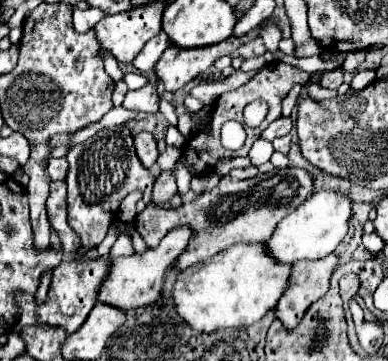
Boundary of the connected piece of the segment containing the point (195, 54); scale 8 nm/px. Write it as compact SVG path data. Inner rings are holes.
M275 17L263 19L253 31L241 37L229 37L227 41L221 41L217 45L207 45L205 49L177 49L177 45L171 45L163 57L159 59L155 71L159 79L165 83L165 91L177 91L183 85L187 85L193 77L209 69L219 57L231 55L237 51L245 41L253 41L259 37L259 31L263 31L267 25L275 25Z

